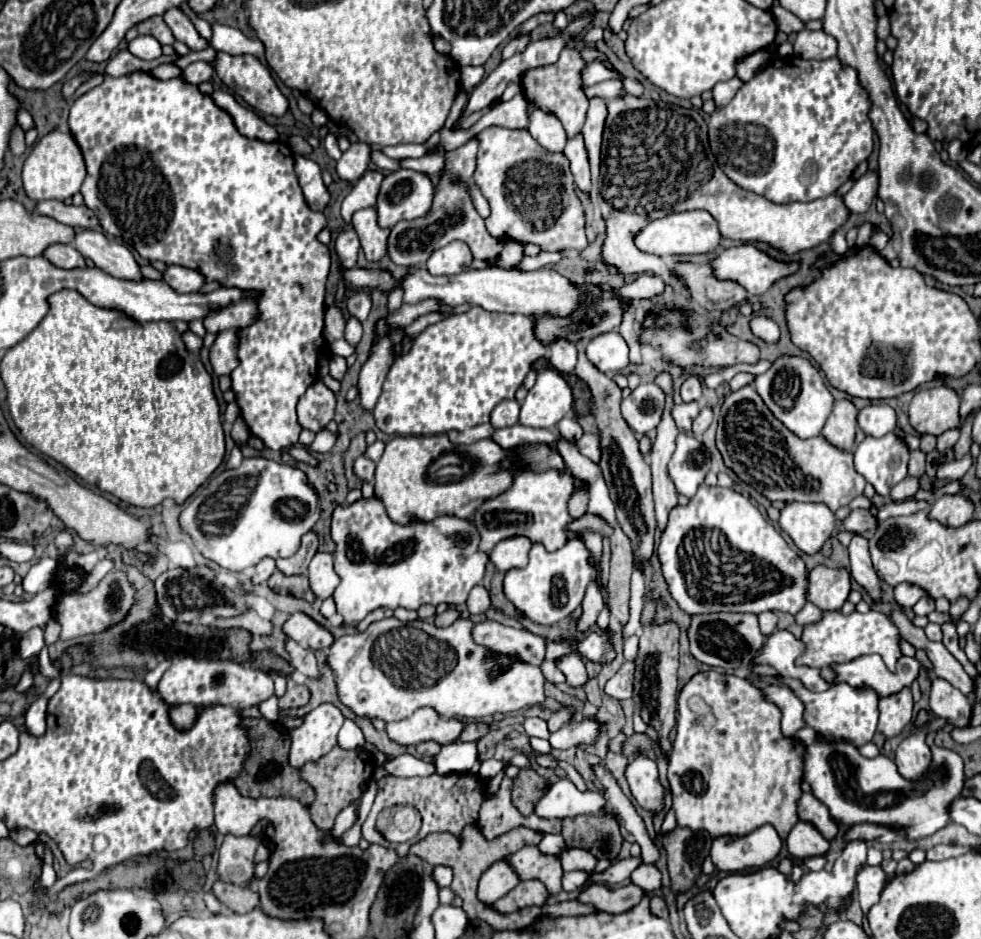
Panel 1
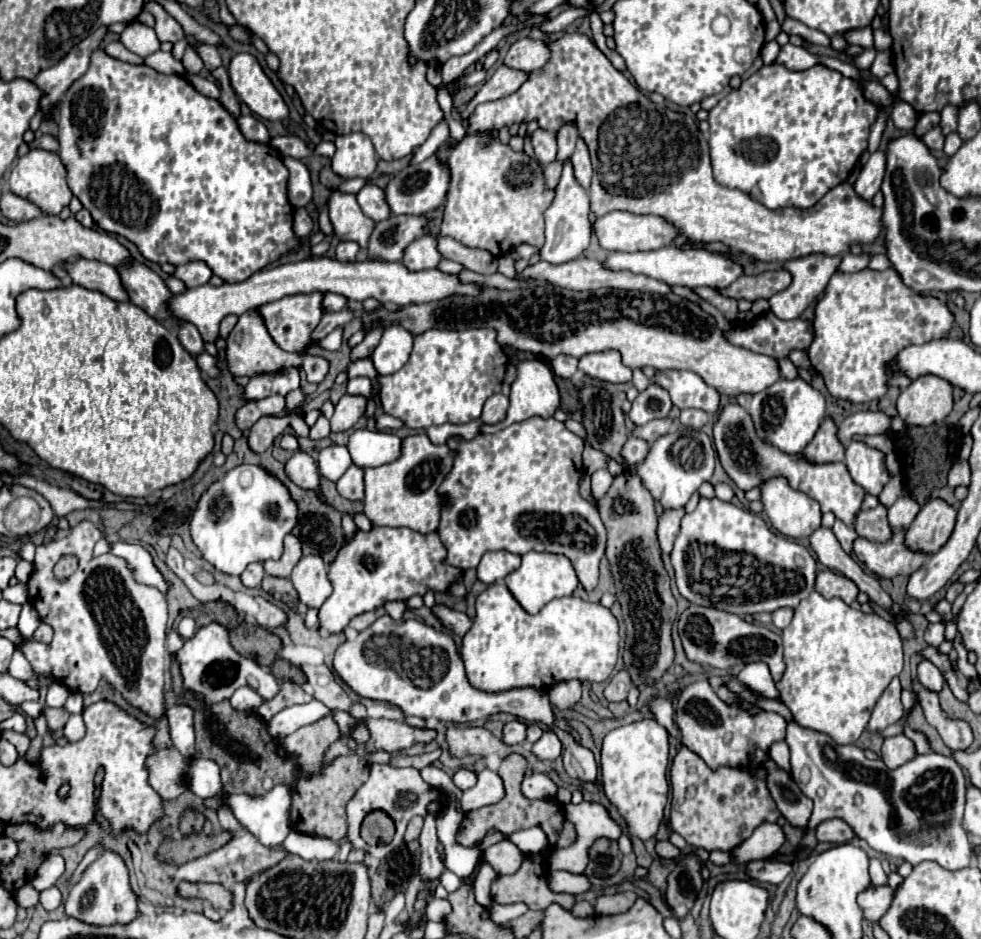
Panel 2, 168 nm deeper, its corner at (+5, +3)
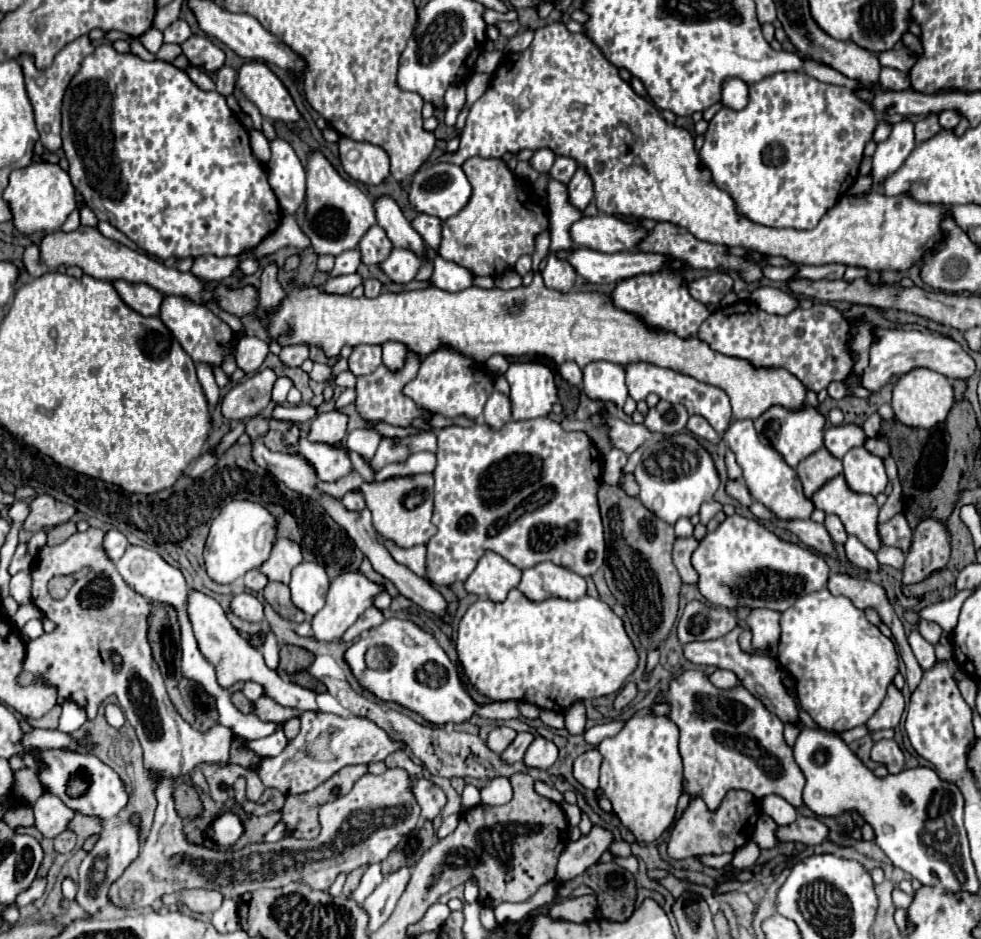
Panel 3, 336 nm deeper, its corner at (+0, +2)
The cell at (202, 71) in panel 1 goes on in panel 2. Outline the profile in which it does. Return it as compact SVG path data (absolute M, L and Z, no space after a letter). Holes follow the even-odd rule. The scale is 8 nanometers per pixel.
M188 46L188 48L186 48L184 58L182 58L182 64L184 64L184 68L186 68L188 72L192 72L192 74L200 74L200 70L204 68L202 58L198 56L198 50L196 50L194 46Z

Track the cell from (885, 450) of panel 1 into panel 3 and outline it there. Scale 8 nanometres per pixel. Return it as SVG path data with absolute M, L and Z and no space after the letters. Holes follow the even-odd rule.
M855 447L843 457L843 475L847 485L857 493L869 493L877 497L889 485L883 459L869 453L865 447Z

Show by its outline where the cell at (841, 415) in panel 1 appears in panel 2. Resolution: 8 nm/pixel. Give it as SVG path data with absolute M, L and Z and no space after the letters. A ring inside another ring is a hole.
M824 418L822 426L818 428L812 442L802 450L802 458L814 464L826 462L842 462L844 460L844 446L836 436L836 424L832 418Z

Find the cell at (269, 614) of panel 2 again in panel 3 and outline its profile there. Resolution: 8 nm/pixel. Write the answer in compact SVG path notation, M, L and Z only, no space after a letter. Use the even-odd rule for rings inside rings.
M241 593L237 597L233 597L231 601L231 611L245 619L245 621L251 621L251 623L259 623L265 619L265 613L263 613L263 603L251 595L251 593Z

